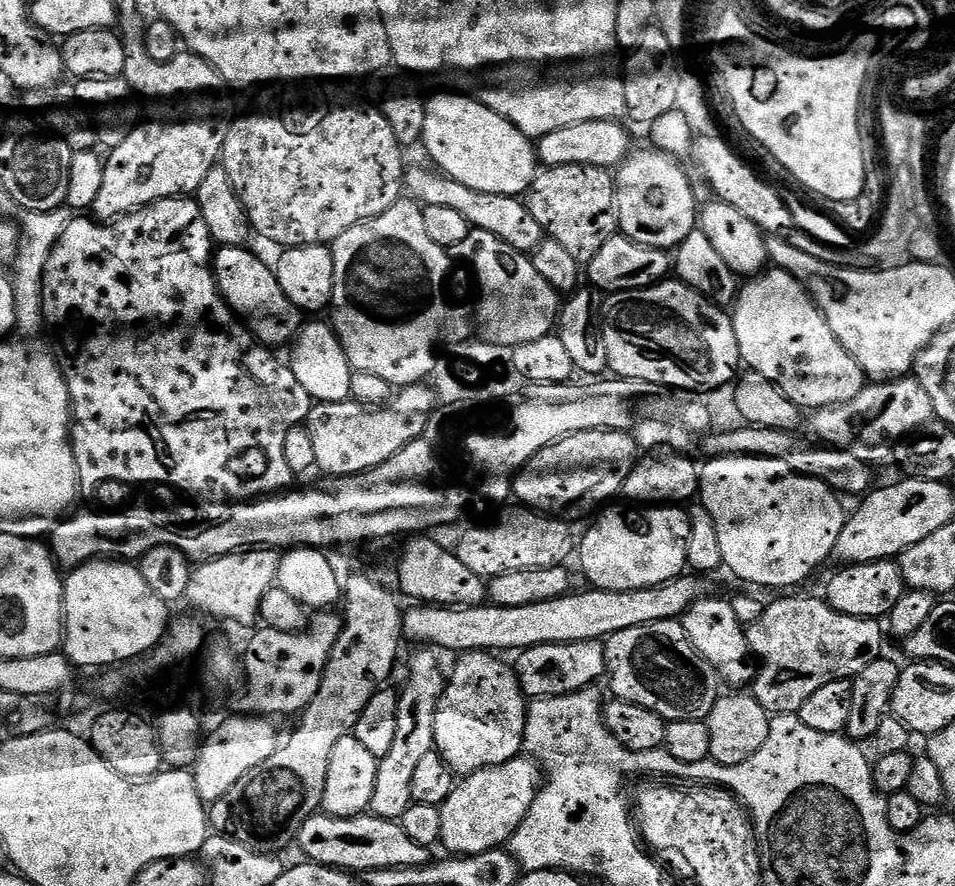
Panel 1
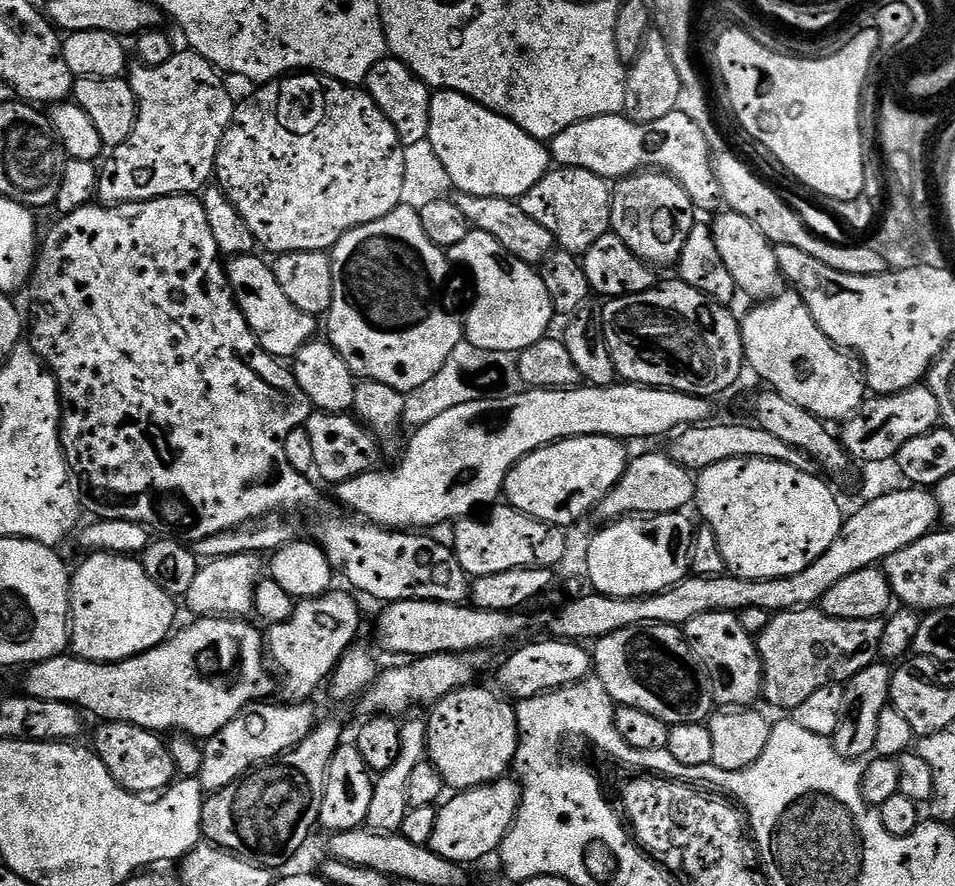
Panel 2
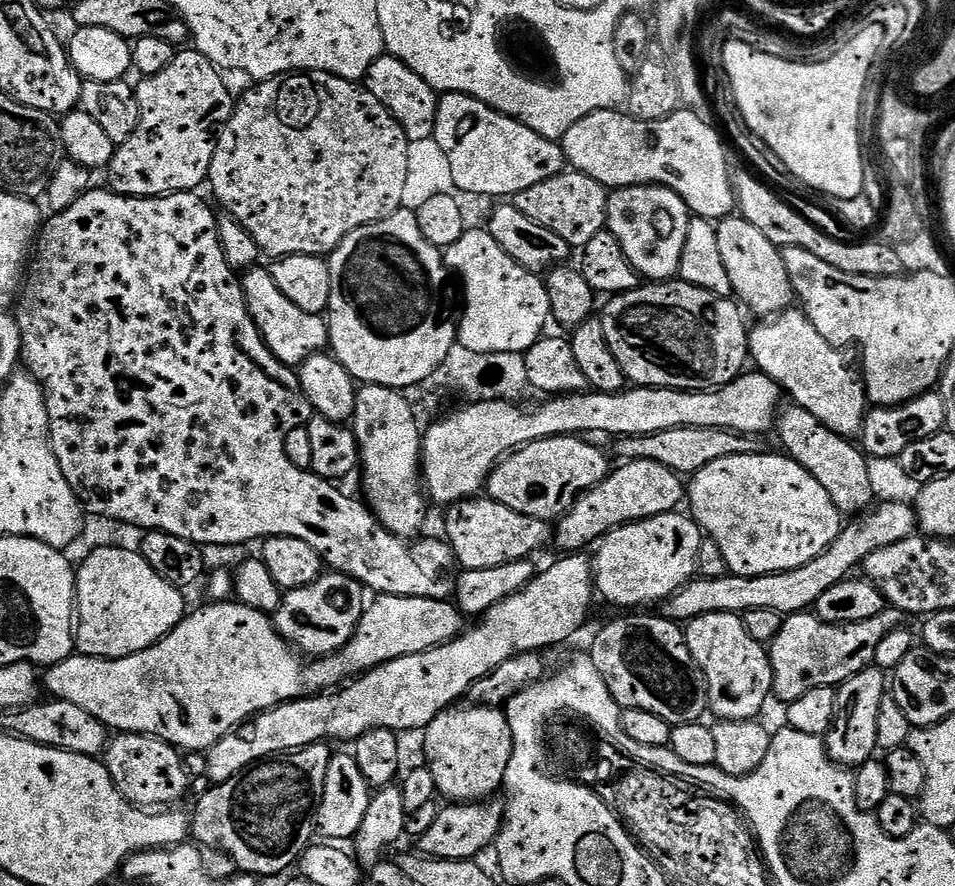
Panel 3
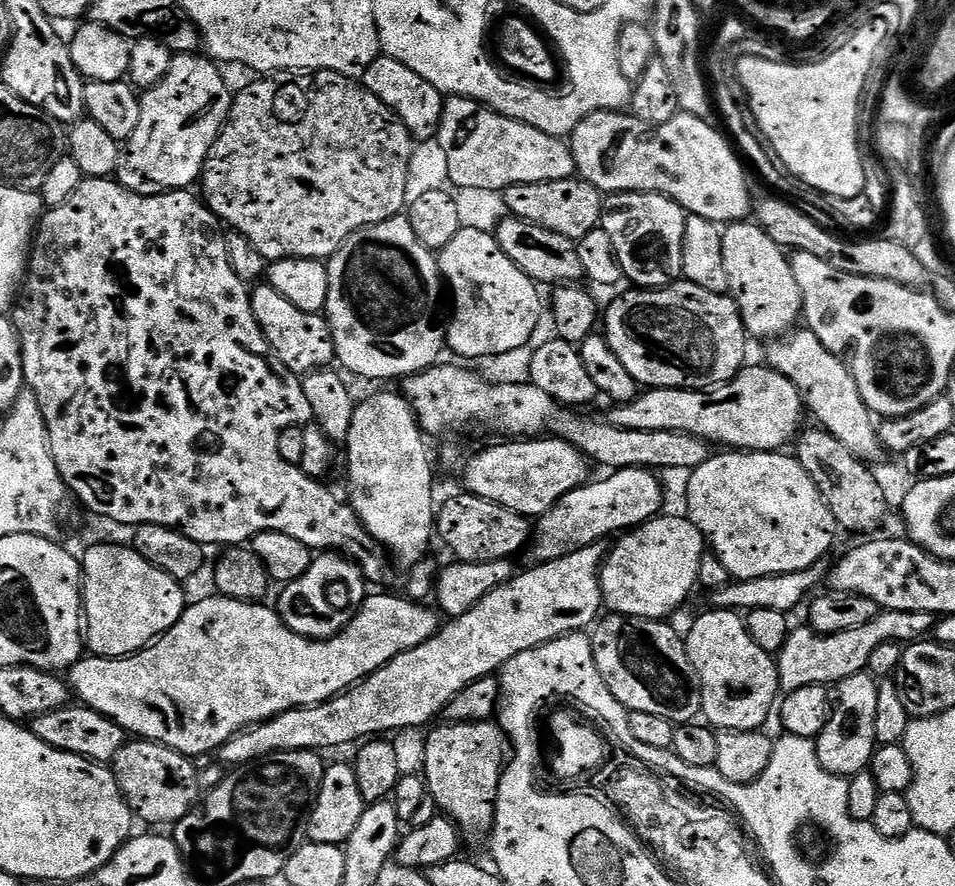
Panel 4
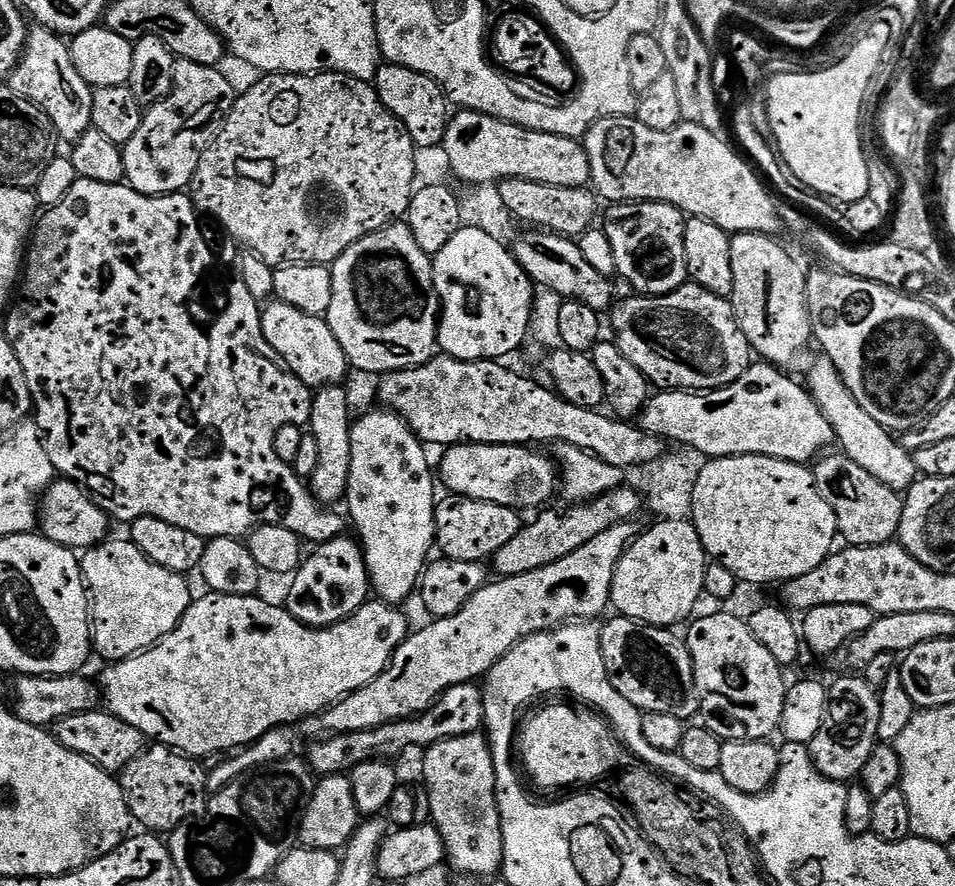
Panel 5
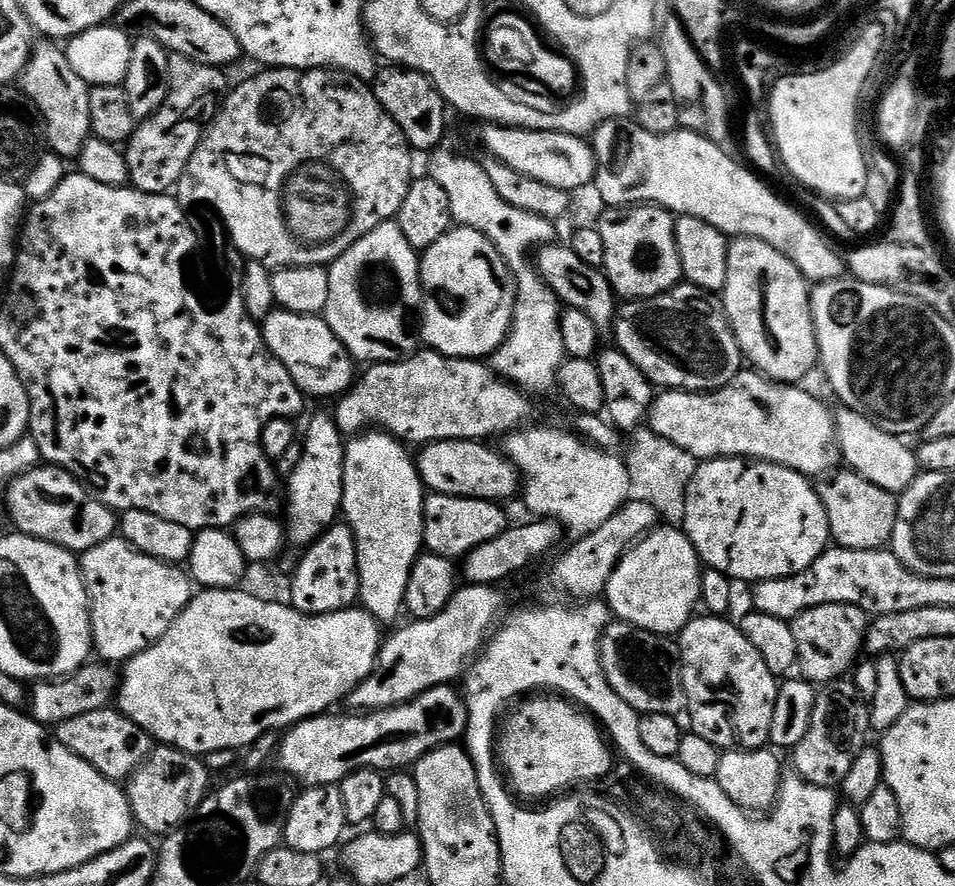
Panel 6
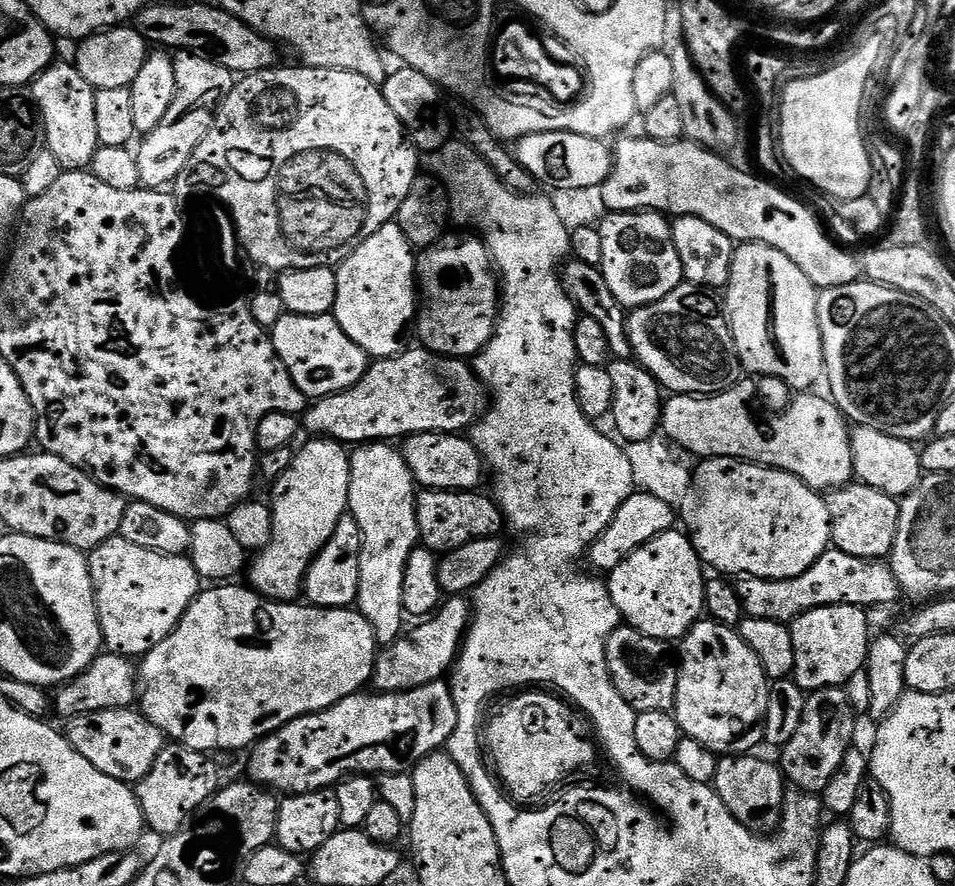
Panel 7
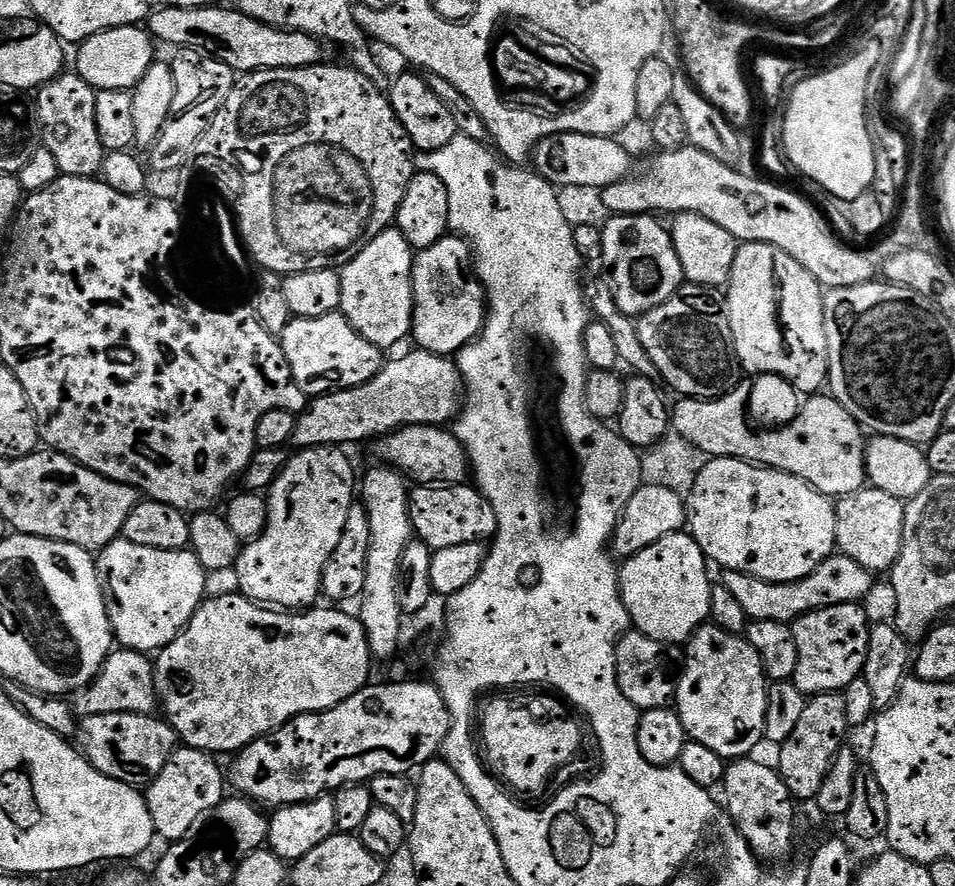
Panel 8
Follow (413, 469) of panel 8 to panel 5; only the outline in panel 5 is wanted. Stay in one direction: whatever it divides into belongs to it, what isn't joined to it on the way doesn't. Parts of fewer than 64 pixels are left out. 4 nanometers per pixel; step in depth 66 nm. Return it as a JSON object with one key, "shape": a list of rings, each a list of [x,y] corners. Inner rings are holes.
{"shape":[[[454,444],[445,447],[443,452],[440,468],[438,464],[438,480],[453,496],[498,502],[498,506],[517,510],[540,510],[555,492],[557,495],[558,468],[540,453],[543,451],[522,444]]]}

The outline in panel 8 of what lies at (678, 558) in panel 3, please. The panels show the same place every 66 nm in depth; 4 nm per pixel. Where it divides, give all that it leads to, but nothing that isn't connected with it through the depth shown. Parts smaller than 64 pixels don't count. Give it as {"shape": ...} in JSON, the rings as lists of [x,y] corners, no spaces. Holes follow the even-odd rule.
{"shape":[[[681,530],[654,542],[646,550],[625,559],[620,574],[620,597],[635,631],[645,632],[665,646],[683,645],[711,617],[710,594],[713,581],[708,581],[709,561],[698,542]]]}

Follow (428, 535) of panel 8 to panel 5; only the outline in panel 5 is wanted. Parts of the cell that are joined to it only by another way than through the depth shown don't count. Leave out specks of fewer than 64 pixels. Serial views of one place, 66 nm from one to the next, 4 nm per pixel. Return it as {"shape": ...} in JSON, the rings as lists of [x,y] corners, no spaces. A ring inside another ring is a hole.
{"shape":[[[445,495],[436,505],[436,542],[441,557],[458,562],[486,562],[496,555],[522,527],[521,513],[515,508],[498,506],[465,496]]]}

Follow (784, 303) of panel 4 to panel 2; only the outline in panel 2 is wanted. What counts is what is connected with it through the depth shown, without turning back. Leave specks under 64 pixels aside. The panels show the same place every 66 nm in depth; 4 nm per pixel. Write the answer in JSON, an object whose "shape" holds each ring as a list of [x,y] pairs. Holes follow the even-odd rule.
{"shape":[[[724,210],[724,213],[716,221],[711,221],[710,227],[714,238],[714,246],[718,246],[718,255],[721,256],[722,262],[726,262],[726,270],[730,270],[730,275],[734,278],[737,289],[743,295],[745,292],[746,295],[753,296],[753,301],[763,302],[771,300],[773,296],[781,291],[782,277],[775,247],[768,241],[766,234],[762,234],[762,230],[758,230],[758,226],[754,226],[754,222],[750,222],[750,218],[742,218],[742,214]]]}

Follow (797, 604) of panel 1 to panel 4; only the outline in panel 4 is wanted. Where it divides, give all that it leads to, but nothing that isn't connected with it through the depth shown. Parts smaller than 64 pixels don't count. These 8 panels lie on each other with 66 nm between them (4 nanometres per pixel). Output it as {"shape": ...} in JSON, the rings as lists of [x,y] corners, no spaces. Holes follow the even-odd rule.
{"shape":[[[906,610],[881,611],[866,626],[858,626],[854,630],[846,630],[838,634],[821,636],[811,626],[793,627],[786,638],[786,646],[775,657],[780,692],[787,694],[794,690],[802,690],[802,686],[822,684],[835,686],[841,680],[865,671],[870,662],[870,654],[883,644],[899,644],[907,646],[917,643],[921,638],[933,631],[937,617],[925,612],[907,612]]]}

